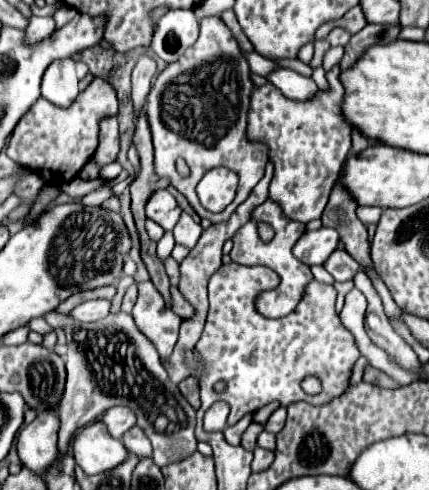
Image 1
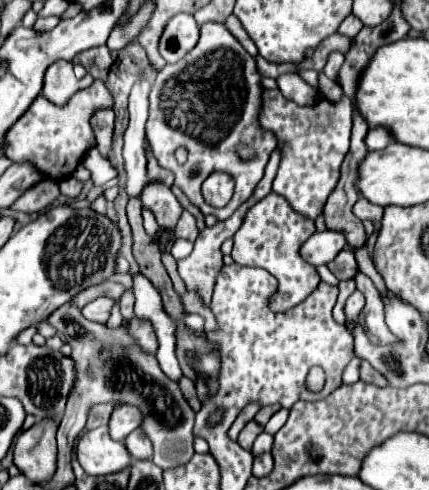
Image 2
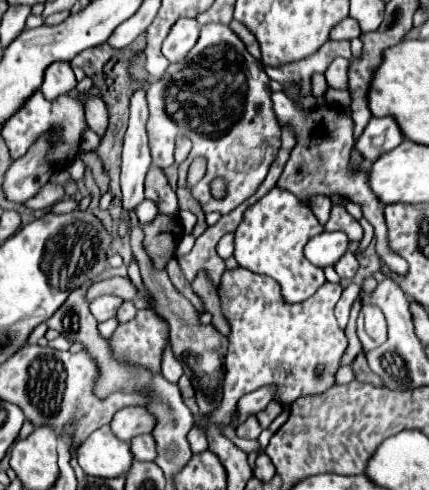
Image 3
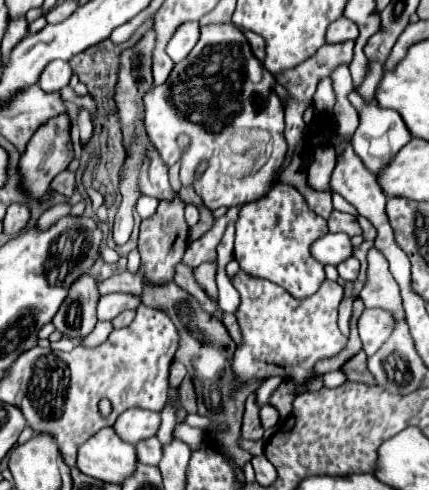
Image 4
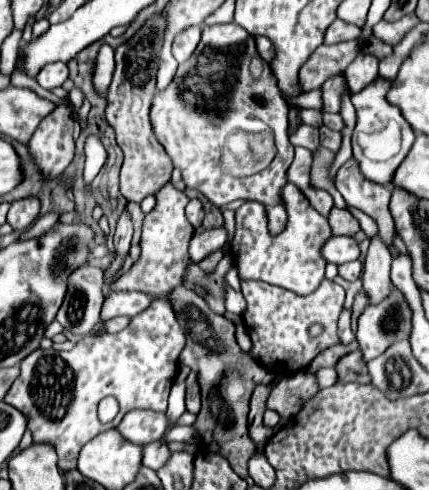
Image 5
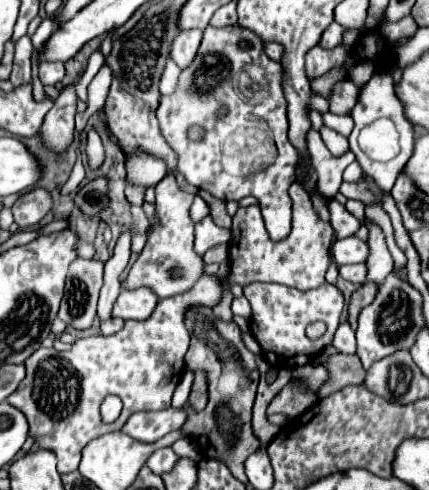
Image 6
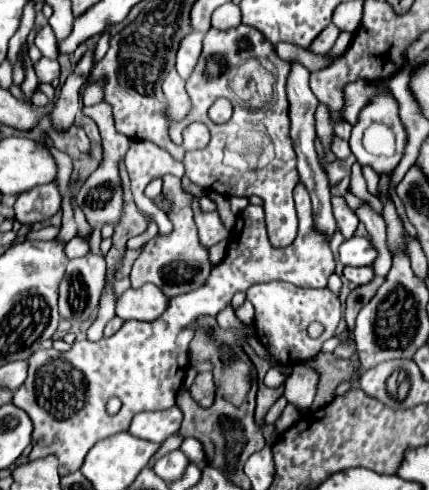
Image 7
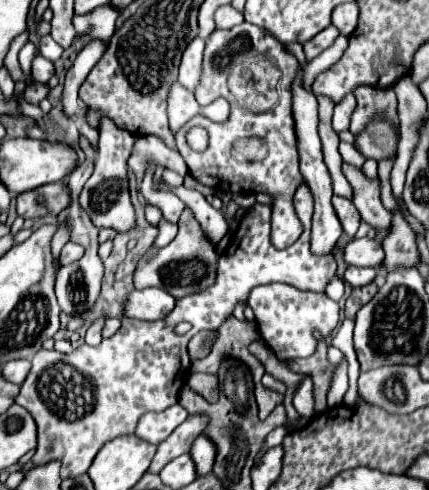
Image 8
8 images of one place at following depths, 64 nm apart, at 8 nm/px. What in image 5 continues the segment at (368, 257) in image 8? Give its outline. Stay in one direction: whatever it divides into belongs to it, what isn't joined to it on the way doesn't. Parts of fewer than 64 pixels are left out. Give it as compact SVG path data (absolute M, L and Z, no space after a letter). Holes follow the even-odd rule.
M330 236L322 250L320 250L322 258L326 262L332 262L332 264L344 264L344 262L352 262L360 256L360 248L358 248L358 242L350 236Z

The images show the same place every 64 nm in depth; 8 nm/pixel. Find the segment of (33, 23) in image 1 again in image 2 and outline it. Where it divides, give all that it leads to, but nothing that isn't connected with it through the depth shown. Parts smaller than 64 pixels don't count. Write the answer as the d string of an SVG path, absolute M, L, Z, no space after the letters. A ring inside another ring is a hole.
M58 16L38 18L38 20L34 22L34 30L36 30L36 32L48 32L48 30L52 30L52 28L54 28L58 22L60 22L60 18L58 18Z

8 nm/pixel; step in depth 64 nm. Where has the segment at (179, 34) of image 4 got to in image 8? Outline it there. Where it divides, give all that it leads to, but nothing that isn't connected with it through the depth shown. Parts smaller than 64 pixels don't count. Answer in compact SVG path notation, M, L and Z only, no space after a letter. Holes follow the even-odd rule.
M196 36L196 40L188 42L188 48L184 48L184 56L180 60L178 68L178 80L184 84L190 92L196 88L200 80L200 68L202 68L202 52L204 52L204 40Z

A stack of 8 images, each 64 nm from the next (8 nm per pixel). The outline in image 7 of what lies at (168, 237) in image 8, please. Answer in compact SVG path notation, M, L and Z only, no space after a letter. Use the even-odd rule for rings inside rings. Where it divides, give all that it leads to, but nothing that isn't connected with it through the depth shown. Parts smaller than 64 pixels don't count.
M132 142L124 160L126 160L126 170L130 176L130 188L136 206L158 224L160 232L170 232L172 230L170 220L166 220L166 214L144 196L144 188L152 180L162 178L164 174L183 177L182 162L176 162L166 150L154 146L152 142Z

